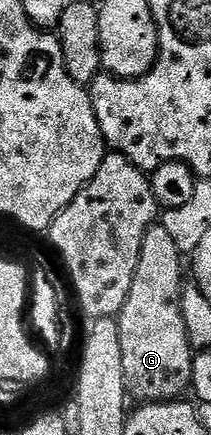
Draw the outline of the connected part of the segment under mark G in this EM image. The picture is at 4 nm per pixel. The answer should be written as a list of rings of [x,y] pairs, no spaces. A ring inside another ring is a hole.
[[[161,224],[147,229],[141,244],[132,286],[117,315],[121,336],[121,364],[128,395],[139,404],[174,402],[191,388],[193,351],[181,316],[181,296],[185,289],[183,270],[179,267],[181,253],[177,244]]]

